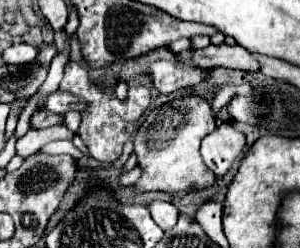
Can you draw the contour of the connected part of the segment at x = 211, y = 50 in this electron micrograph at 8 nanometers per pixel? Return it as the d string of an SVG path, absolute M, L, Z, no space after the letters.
M208 45L204 49L190 49L190 59L194 59L194 65L202 67L228 67L228 69L244 69L244 71L256 71L258 61L240 45Z

